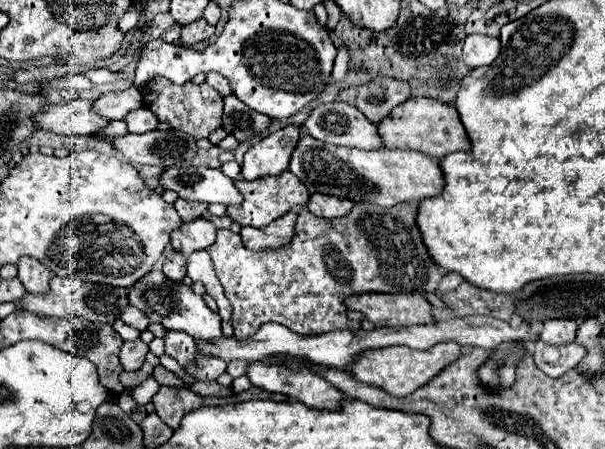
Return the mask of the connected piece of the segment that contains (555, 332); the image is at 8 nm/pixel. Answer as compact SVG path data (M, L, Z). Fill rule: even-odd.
M548 319L540 333L540 341L548 345L566 345L576 339L576 321L574 319Z

